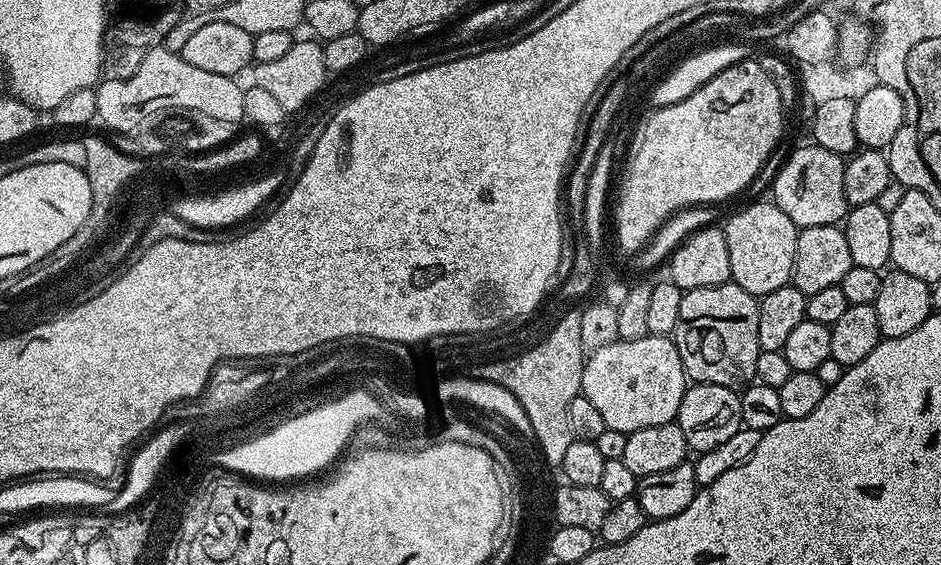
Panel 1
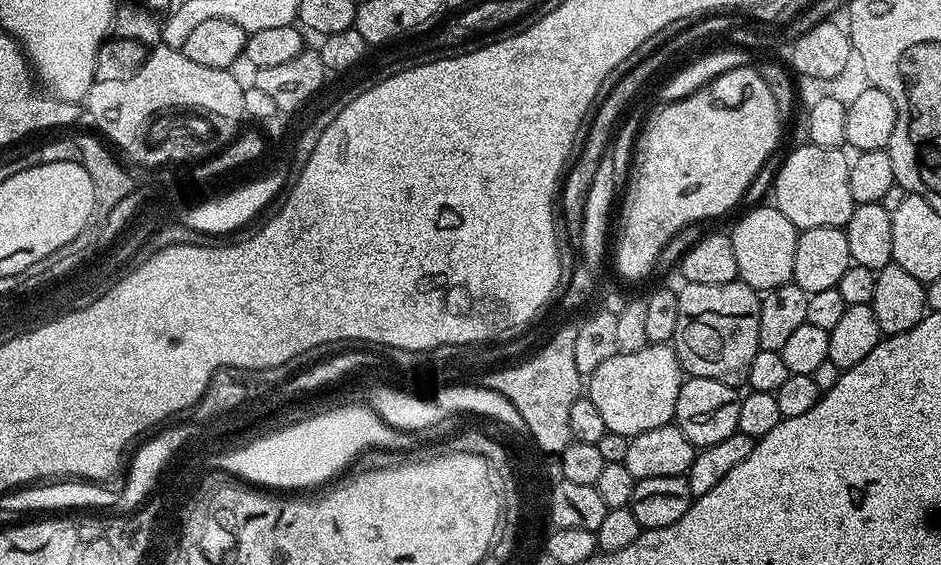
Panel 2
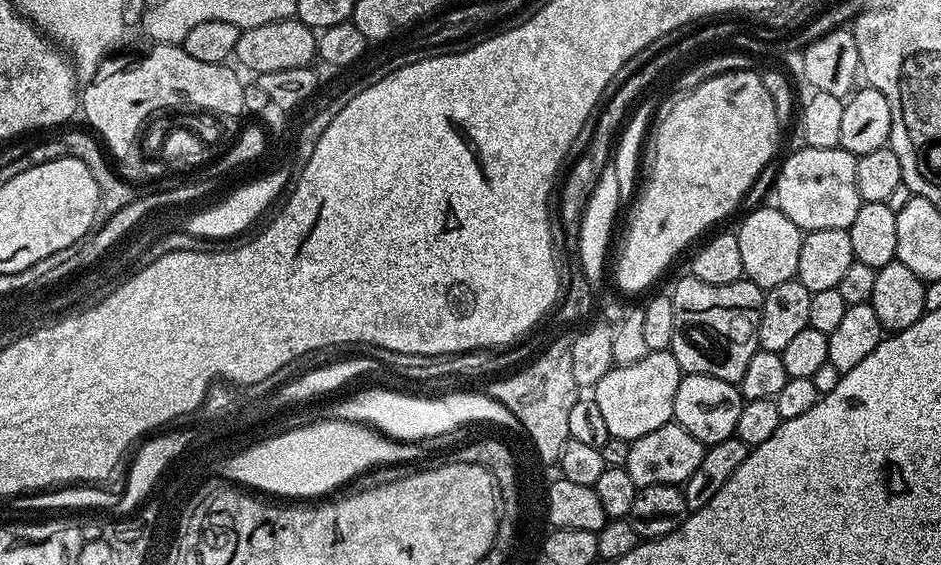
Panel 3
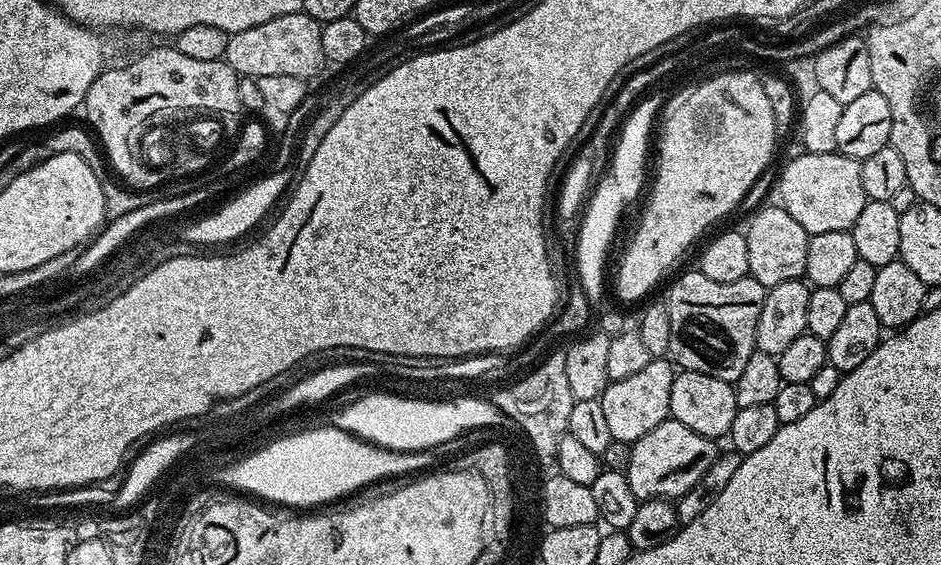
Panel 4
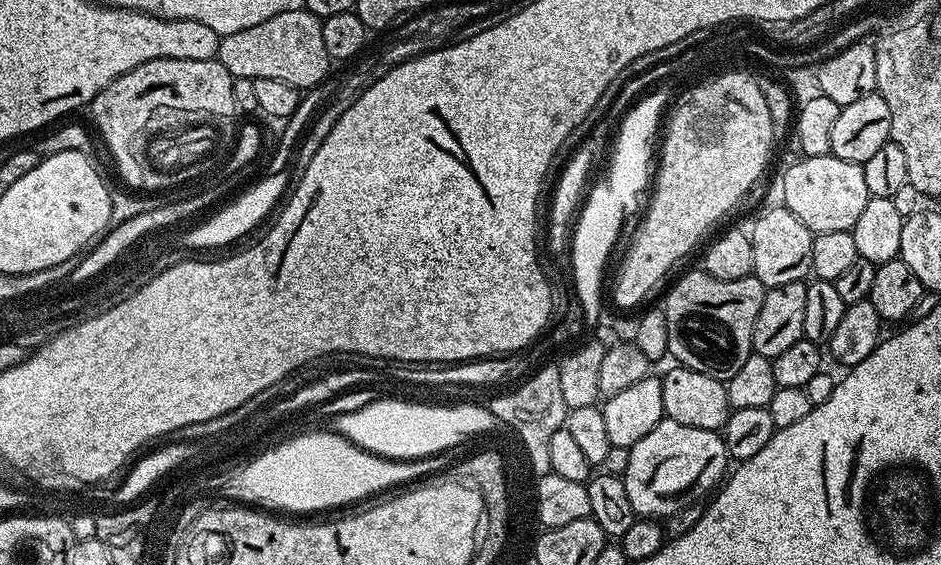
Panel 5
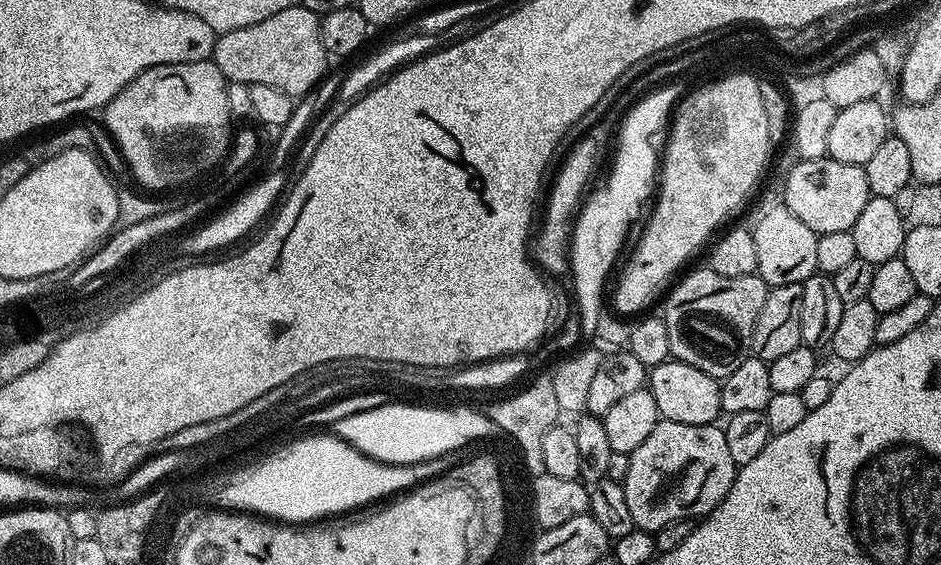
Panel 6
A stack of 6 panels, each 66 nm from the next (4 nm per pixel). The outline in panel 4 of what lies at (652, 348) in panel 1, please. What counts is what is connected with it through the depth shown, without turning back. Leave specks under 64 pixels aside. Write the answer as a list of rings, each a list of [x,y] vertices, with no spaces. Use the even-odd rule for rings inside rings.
[[[654,358],[649,364],[642,366],[638,374],[630,374],[630,378],[609,383],[598,399],[606,423],[610,425],[612,439],[631,444],[633,440],[642,438],[642,434],[650,434],[654,426],[669,419],[668,407],[673,375],[673,365],[667,359]]]

